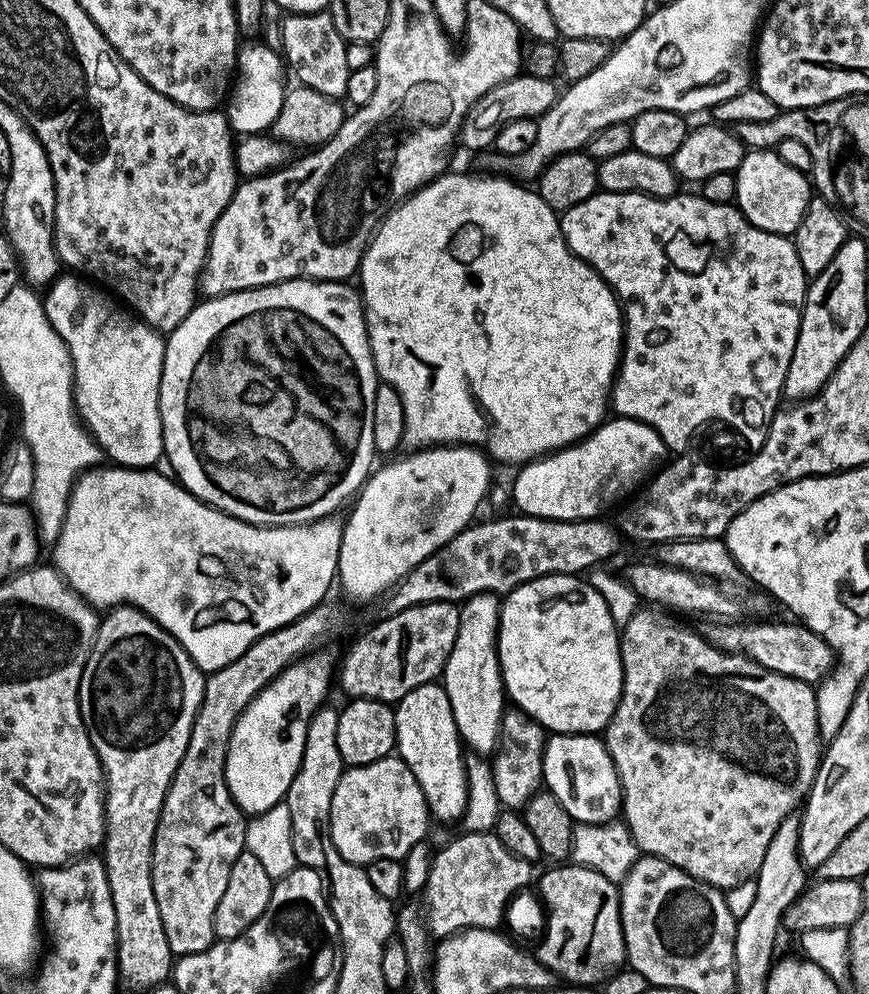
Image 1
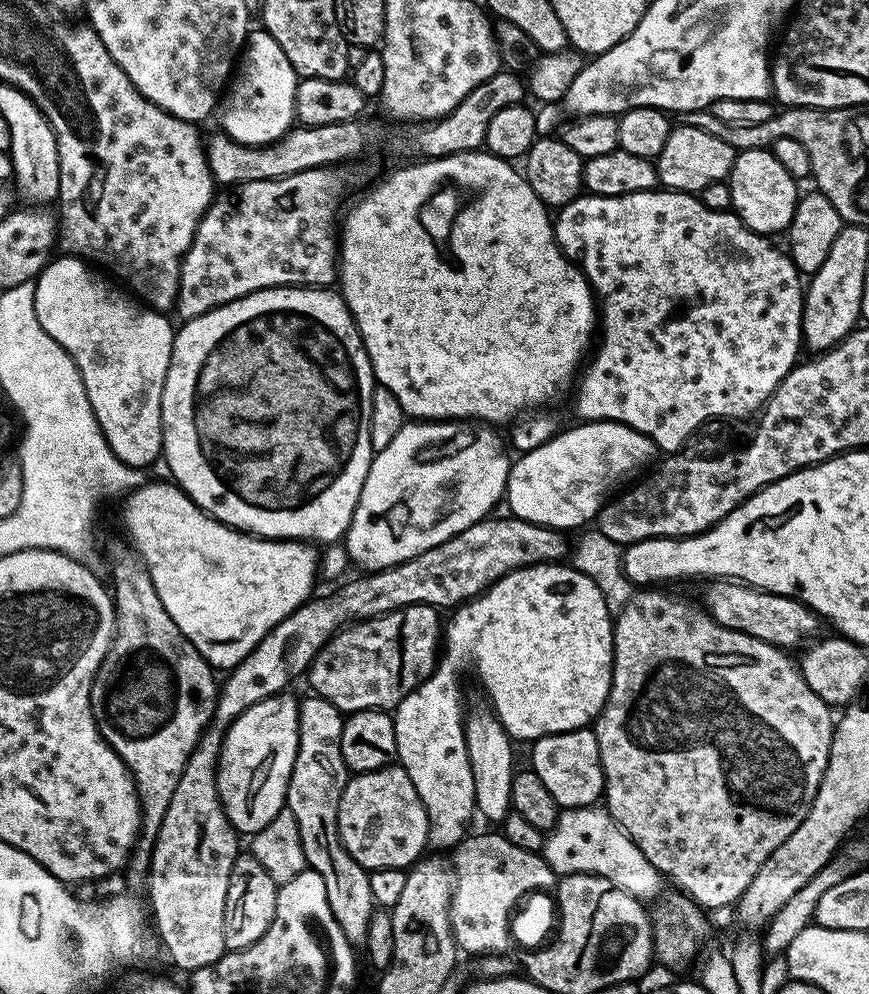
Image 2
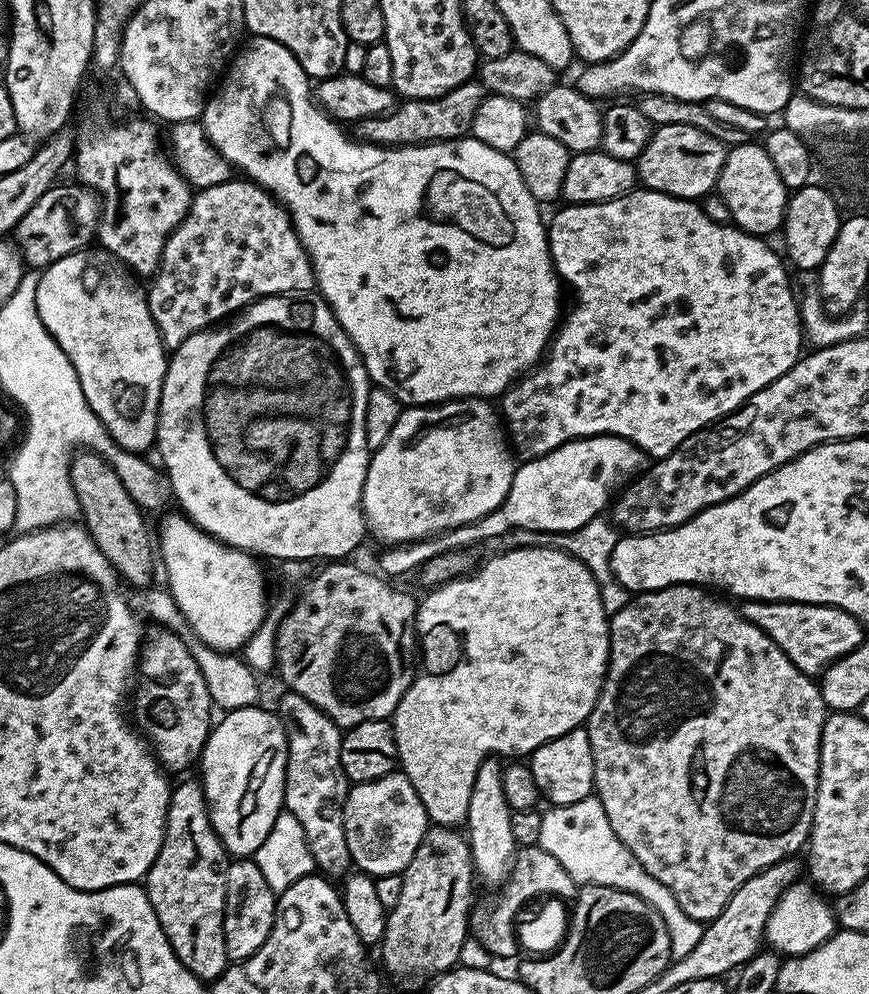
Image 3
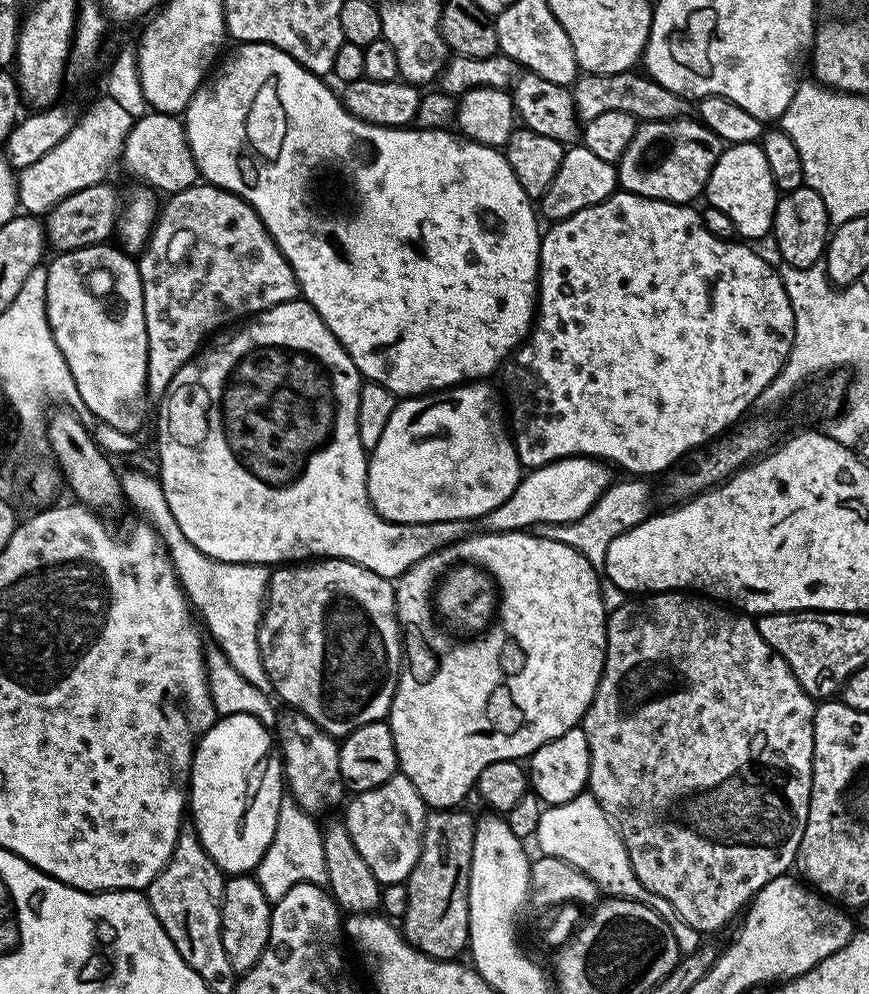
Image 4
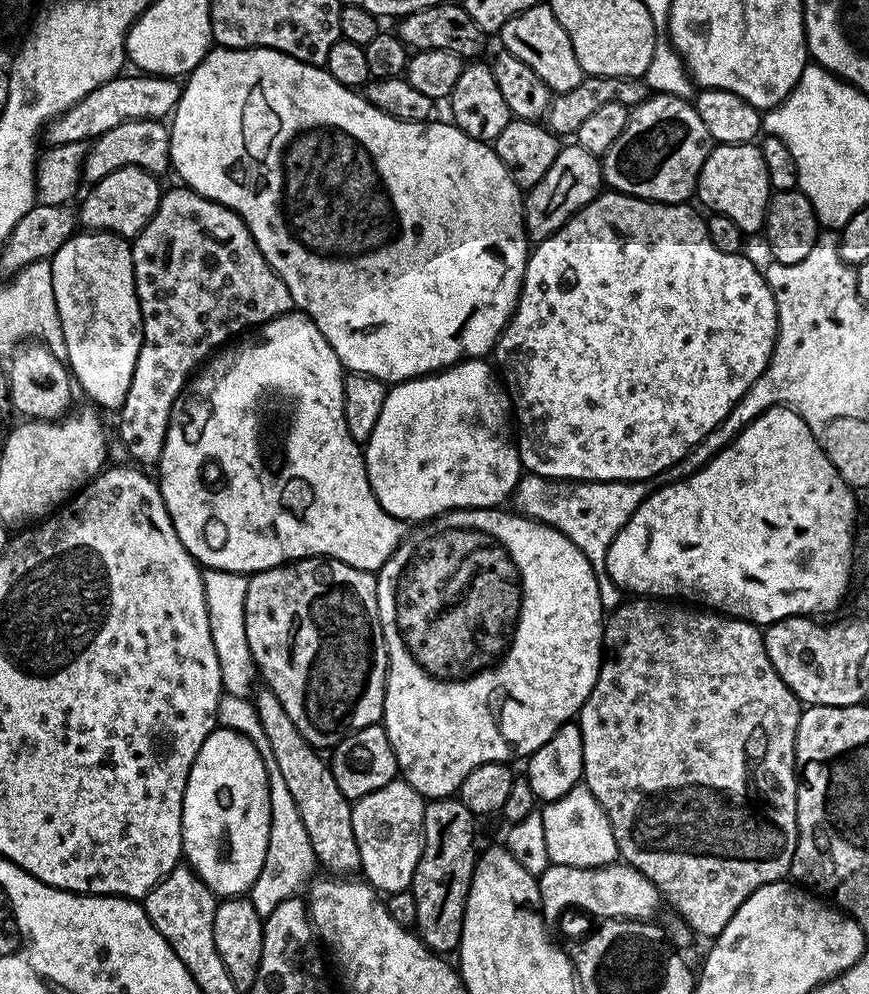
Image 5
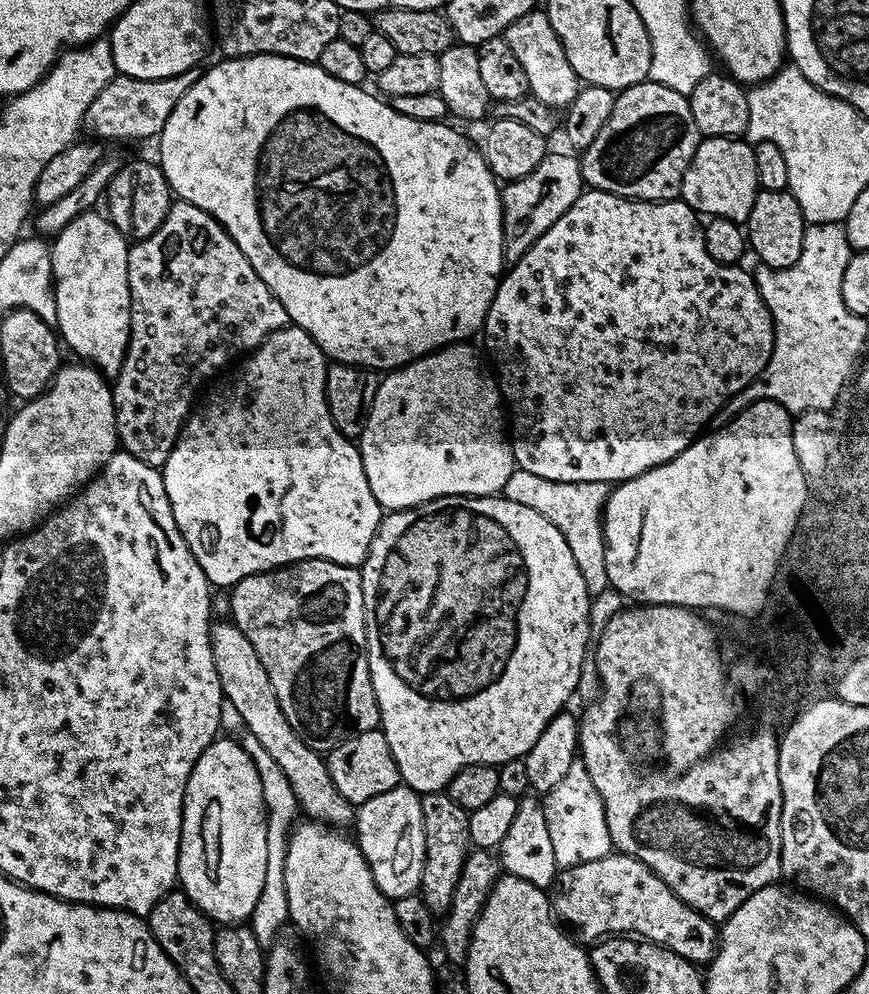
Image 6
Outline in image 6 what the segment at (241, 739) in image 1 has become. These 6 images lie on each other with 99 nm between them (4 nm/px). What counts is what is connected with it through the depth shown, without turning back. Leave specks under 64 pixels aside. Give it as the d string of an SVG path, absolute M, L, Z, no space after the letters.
M217 738L212 741L209 748L198 758L194 770L188 779L186 794L184 795L184 817L182 818L182 834L180 835L180 853L178 854L178 877L179 887L185 896L190 898L190 902L203 912L209 920L220 926L230 924L244 924L251 917L254 906L258 903L258 894L262 894L262 882L266 882L266 830L268 829L268 817L266 815L266 805L262 794L262 782L250 754L235 739L223 740Z

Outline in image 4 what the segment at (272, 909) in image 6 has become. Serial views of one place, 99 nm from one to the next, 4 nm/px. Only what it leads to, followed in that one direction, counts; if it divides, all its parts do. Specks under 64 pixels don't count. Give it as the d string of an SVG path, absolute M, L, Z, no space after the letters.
M285 798L280 802L278 810L278 826L274 826L274 838L270 842L270 846L266 850L266 854L262 854L262 862L258 862L255 870L255 877L262 886L262 894L266 894L266 898L270 901L281 900L286 894L290 894L290 890L299 884L319 884L327 885L328 875L326 874L326 854L322 854L322 828L318 823L317 817L311 812L305 812L299 808L296 801L291 798Z

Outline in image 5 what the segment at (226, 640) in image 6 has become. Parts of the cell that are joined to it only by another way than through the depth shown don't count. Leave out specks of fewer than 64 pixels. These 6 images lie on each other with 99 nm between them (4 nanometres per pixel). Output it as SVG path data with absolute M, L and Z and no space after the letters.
M265 694L254 700L256 712L264 723L263 739L268 739L268 748L276 759L276 768L280 771L283 787L290 790L294 797L294 806L298 806L298 814L302 814L302 824L306 826L306 834L310 834L310 846L314 846L317 865L326 868L330 874L356 874L360 872L360 855L358 854L358 838L354 838L354 822L352 821L352 804L338 790L338 782L334 782L334 774L329 761L319 756L317 749L300 733L298 726L290 722L290 714L278 702L278 698Z

